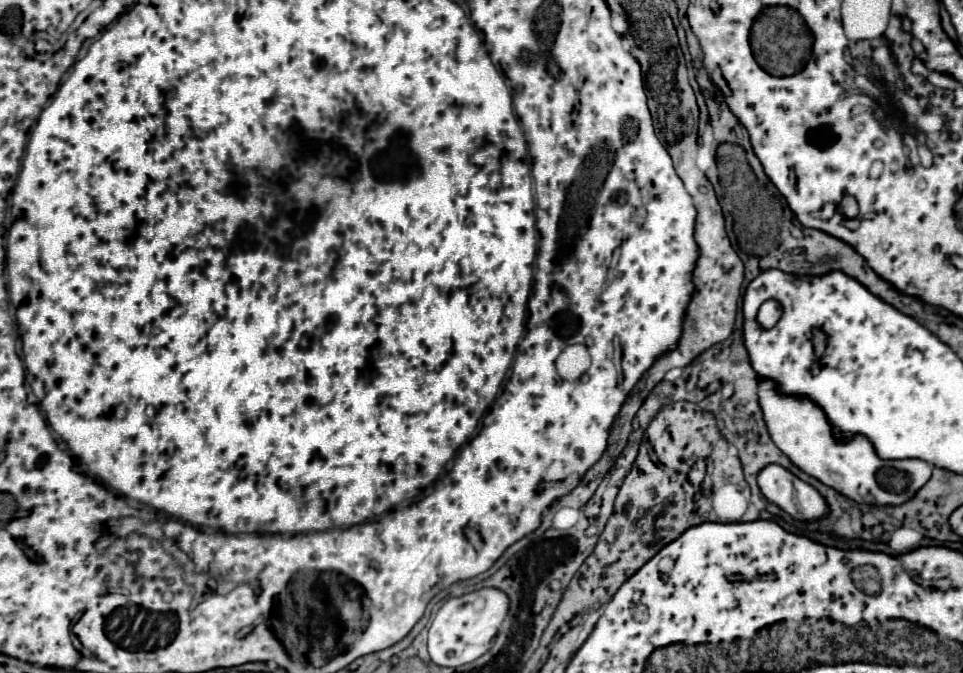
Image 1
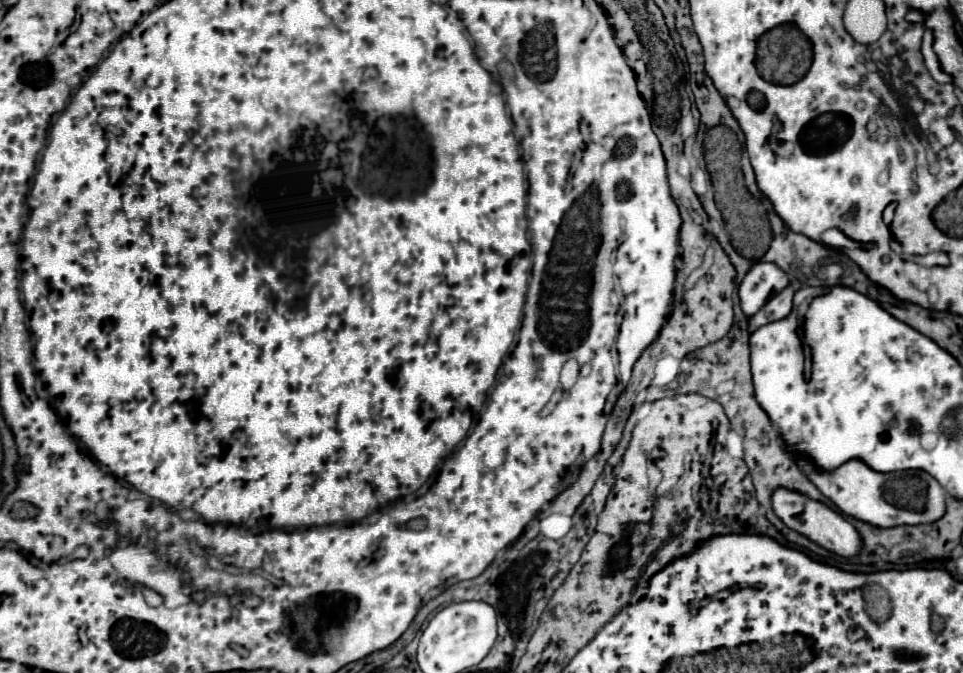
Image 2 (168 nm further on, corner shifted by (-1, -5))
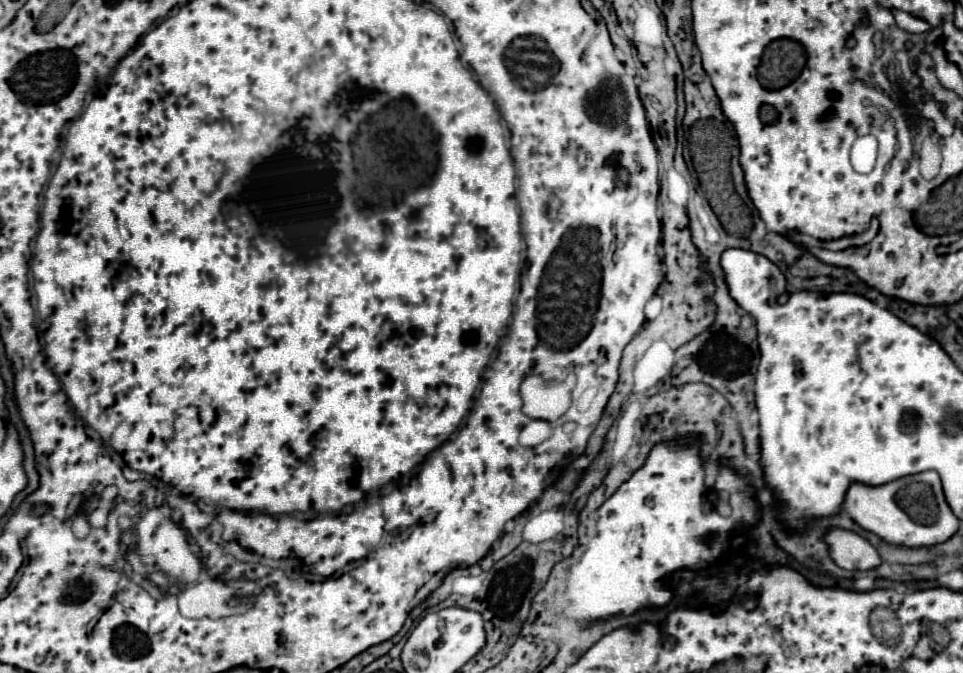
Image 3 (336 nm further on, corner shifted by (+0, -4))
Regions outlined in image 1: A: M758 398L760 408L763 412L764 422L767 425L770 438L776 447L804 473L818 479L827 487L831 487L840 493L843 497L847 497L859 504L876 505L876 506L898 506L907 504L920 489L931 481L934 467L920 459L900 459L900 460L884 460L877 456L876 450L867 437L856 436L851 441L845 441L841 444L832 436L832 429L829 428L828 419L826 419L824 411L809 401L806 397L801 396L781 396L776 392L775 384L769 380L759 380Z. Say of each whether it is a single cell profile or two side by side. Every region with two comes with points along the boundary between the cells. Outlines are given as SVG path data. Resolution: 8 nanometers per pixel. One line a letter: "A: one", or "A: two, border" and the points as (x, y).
A: one

